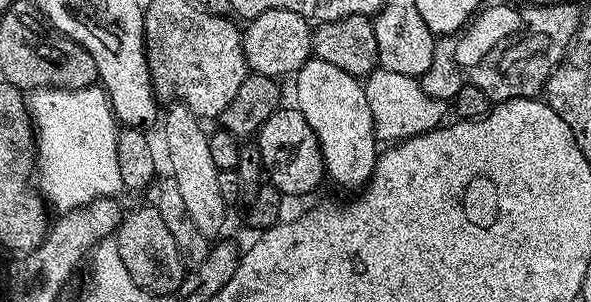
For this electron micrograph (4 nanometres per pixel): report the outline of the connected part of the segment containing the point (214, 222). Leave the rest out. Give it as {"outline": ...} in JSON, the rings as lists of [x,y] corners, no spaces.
{"outline":[[[173,103],[169,110],[164,110],[163,121],[165,117],[165,153],[169,156],[168,172],[179,183],[179,191],[183,194],[183,199],[187,206],[187,211],[191,211],[191,219],[195,219],[195,227],[204,237],[210,239],[216,238],[221,228],[225,225],[225,212],[227,206],[223,199],[223,191],[219,191],[219,171],[215,167],[215,162],[211,160],[211,147],[209,146],[209,133],[204,129],[202,122],[193,112],[180,103]]]}

